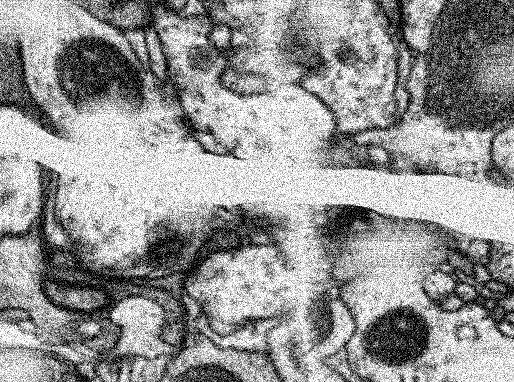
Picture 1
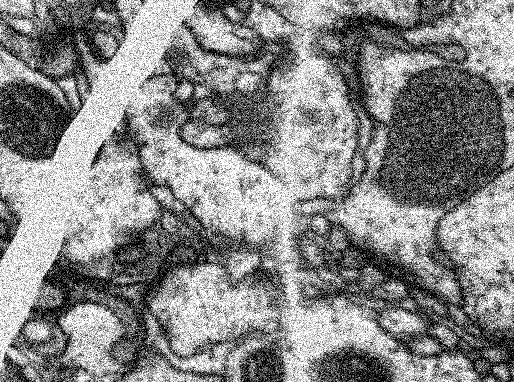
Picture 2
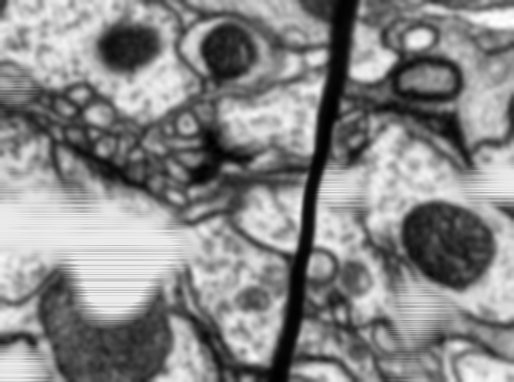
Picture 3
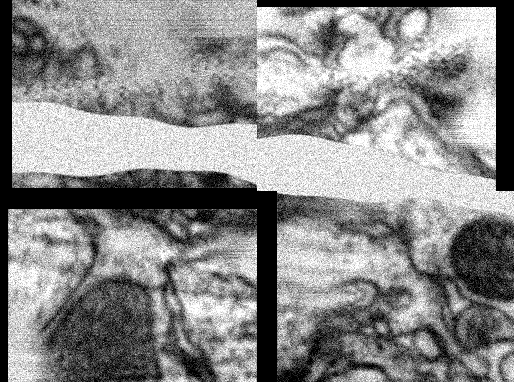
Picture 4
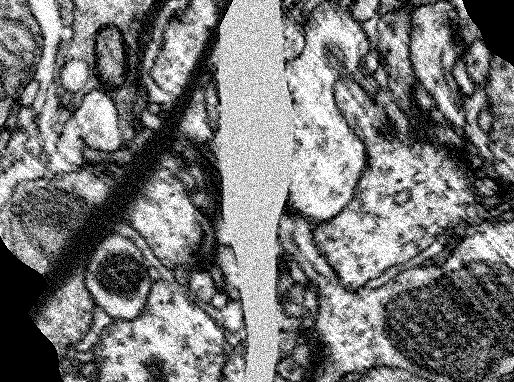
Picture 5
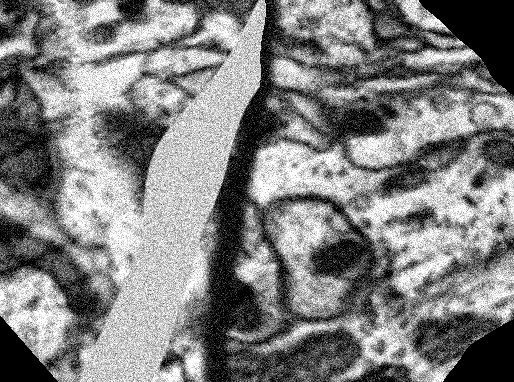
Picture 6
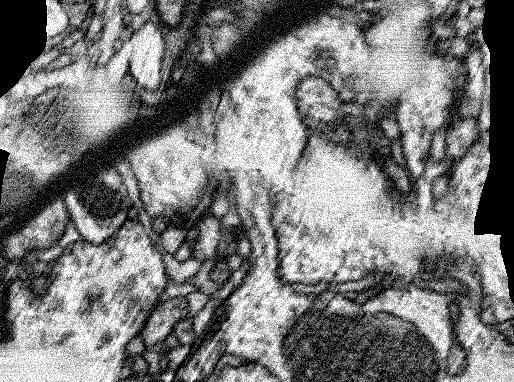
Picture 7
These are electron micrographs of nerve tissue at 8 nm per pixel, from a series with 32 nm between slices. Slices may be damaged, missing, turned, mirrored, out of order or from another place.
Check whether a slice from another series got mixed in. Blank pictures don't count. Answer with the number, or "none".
6

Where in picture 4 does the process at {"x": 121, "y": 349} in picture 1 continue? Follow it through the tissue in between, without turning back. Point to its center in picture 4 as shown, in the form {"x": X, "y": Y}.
{"x": 363, "y": 51}

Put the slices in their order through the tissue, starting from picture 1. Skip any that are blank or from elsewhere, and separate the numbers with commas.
1, 2, 3, 4, 5, 7

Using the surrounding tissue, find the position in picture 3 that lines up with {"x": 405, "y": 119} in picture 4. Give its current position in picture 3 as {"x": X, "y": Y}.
{"x": 397, "y": 140}

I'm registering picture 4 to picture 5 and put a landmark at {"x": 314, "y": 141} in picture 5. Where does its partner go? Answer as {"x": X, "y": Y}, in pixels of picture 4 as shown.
{"x": 335, "y": 250}

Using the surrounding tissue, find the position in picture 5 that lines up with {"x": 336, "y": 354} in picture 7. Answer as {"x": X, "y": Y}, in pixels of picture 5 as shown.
{"x": 441, "y": 320}

